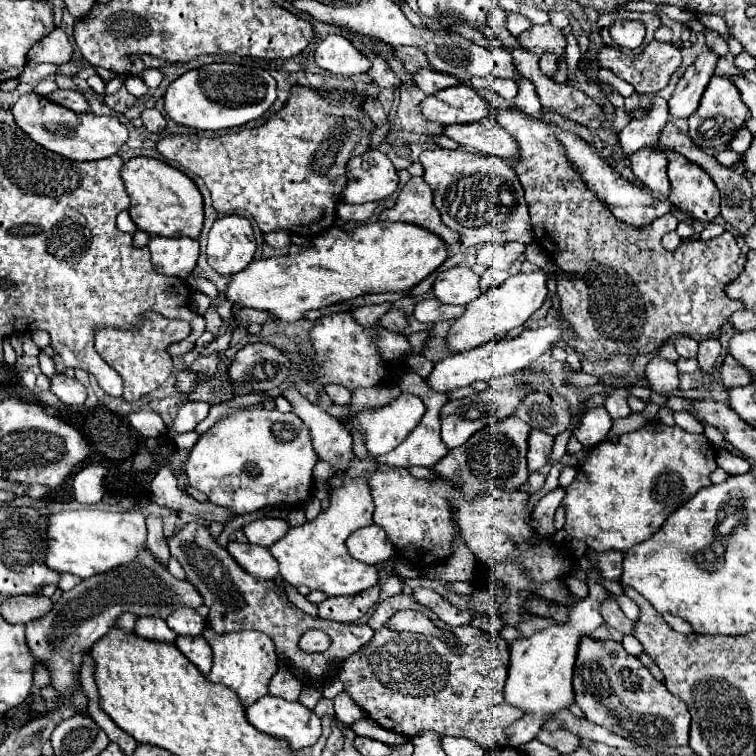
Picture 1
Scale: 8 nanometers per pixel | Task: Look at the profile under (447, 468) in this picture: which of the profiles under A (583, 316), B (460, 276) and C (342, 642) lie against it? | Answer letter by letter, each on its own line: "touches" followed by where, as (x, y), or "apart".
A: apart
B: apart
C: apart

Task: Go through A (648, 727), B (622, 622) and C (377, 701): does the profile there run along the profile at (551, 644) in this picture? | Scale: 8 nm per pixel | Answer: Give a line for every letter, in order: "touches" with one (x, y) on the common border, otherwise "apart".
A: touches (574, 665)
B: touches (600, 608)
C: touches (505, 700)

